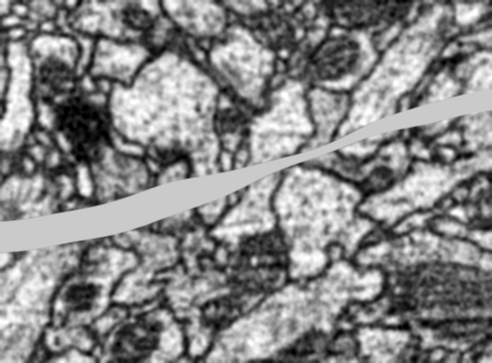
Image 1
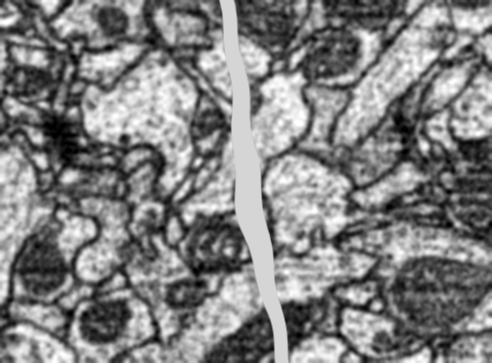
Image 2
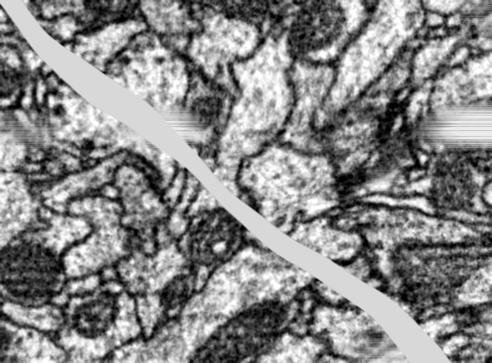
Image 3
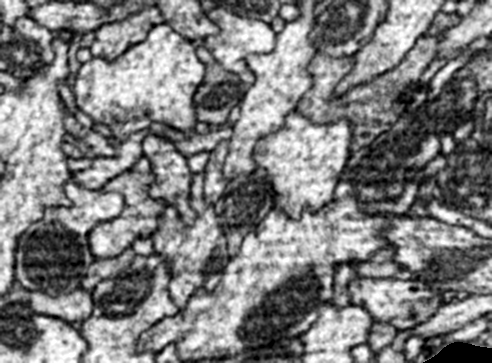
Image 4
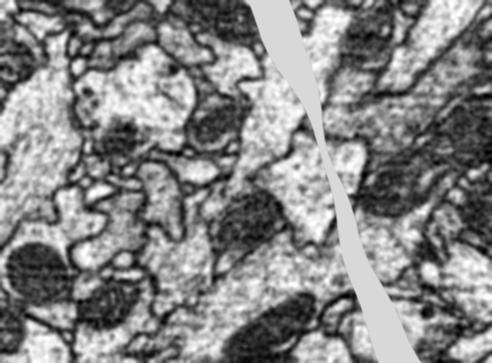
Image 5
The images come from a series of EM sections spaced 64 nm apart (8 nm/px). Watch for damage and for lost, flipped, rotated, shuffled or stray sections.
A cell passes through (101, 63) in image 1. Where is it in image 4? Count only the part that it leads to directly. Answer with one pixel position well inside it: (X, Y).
(112, 39)

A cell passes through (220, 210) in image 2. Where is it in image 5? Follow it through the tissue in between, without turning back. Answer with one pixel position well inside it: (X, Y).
(280, 100)

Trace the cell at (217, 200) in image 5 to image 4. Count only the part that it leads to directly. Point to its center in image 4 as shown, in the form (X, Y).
(215, 186)

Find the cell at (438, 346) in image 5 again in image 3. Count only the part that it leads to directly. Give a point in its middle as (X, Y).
(358, 333)

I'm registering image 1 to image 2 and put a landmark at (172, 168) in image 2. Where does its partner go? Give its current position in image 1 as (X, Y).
(206, 163)

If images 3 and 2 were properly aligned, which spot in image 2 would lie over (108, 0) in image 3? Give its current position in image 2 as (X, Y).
(119, 13)

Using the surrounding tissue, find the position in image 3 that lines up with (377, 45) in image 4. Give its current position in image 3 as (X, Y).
(364, 45)

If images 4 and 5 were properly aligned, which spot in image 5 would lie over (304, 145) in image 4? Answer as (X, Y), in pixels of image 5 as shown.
(308, 171)

